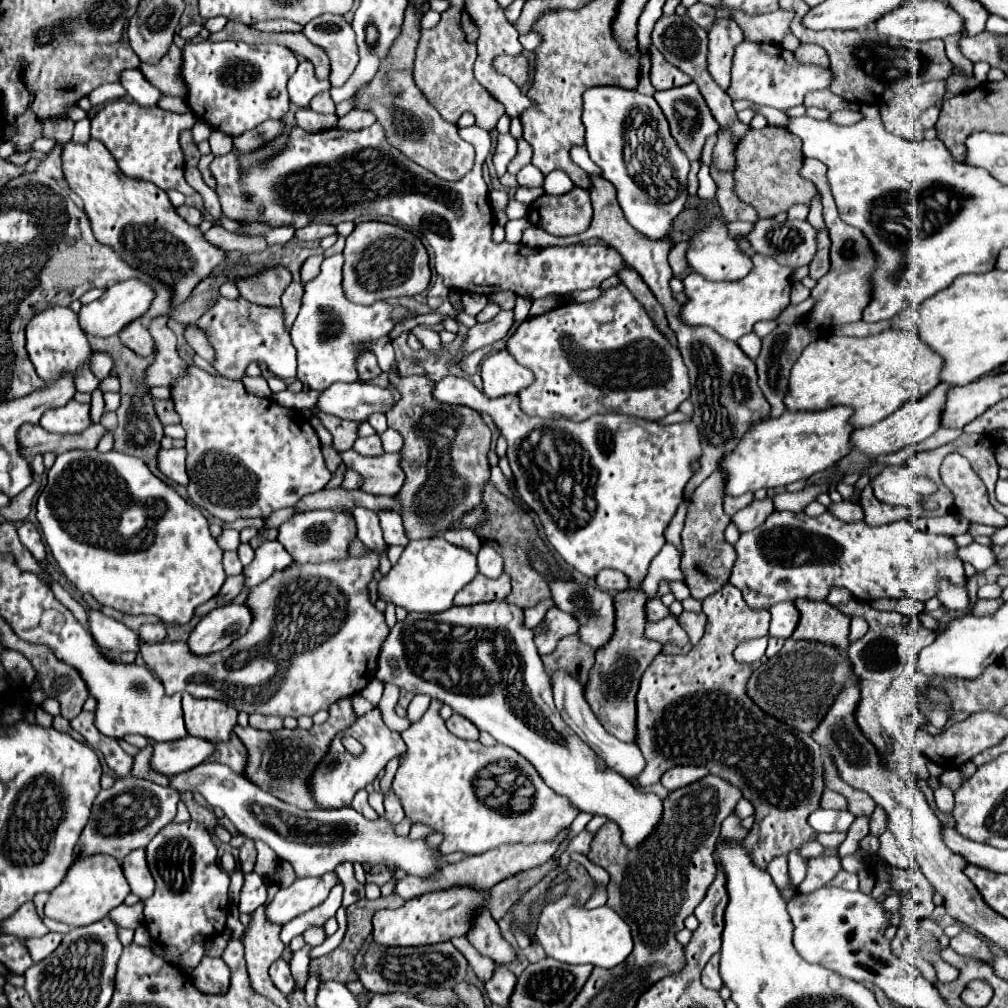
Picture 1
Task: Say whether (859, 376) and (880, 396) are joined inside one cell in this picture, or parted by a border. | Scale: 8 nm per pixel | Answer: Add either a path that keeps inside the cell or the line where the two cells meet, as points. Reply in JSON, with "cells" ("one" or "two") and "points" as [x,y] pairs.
{"cells":"one","points":[[869,385]]}

